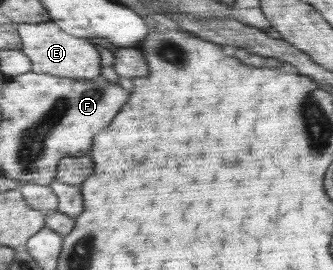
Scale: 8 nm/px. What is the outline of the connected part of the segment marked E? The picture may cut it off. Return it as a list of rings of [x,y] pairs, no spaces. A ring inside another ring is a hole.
[[[54,21],[21,24],[21,50],[30,58],[31,71],[54,74],[80,80],[91,80],[100,75],[100,57],[90,39],[74,37],[64,32]]]

